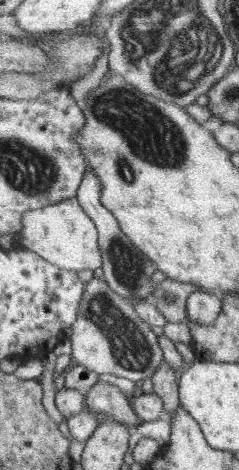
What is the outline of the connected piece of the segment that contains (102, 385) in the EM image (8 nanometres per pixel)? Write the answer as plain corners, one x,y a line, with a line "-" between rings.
99,381
88,391
86,397
90,410
101,417
114,419
129,428
136,427
143,421
133,405
128,403
127,395
116,385

